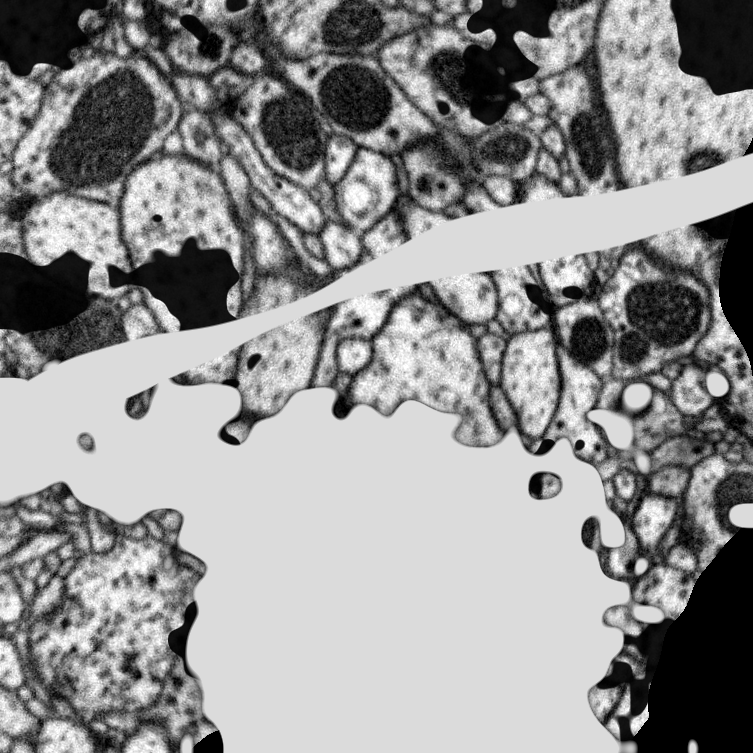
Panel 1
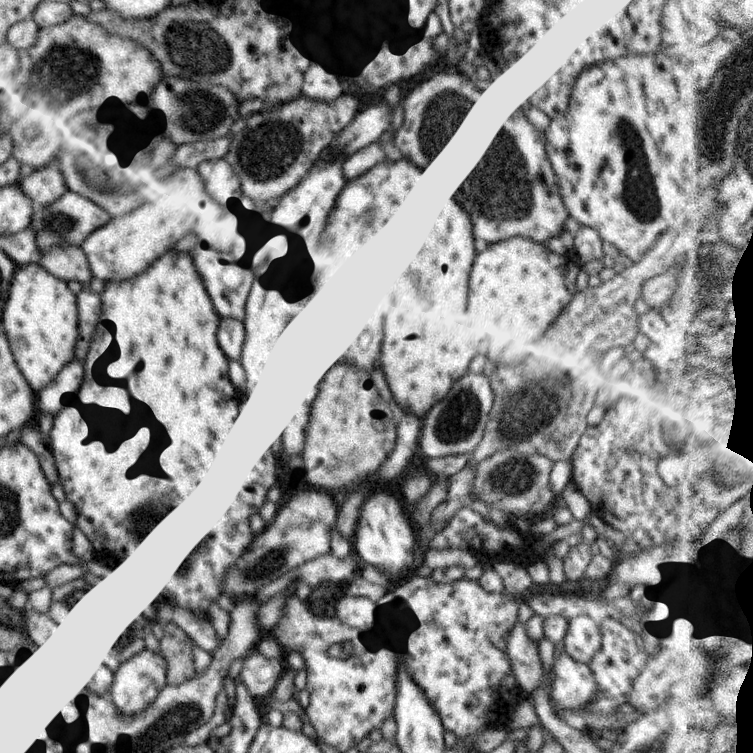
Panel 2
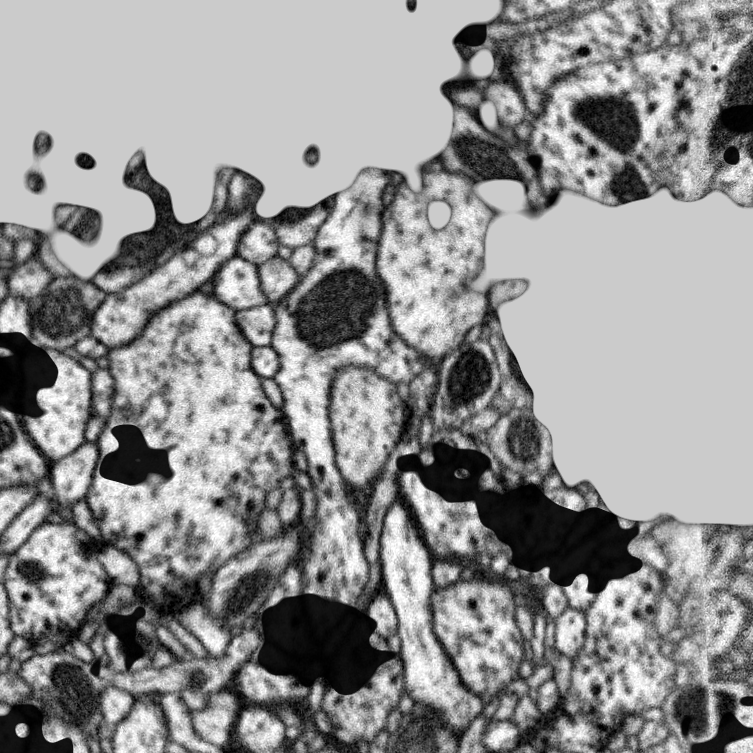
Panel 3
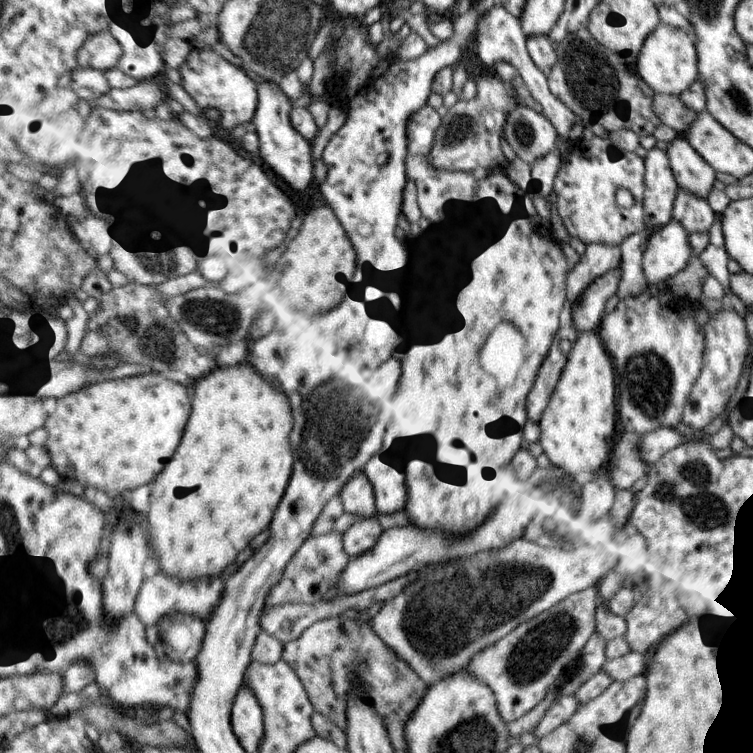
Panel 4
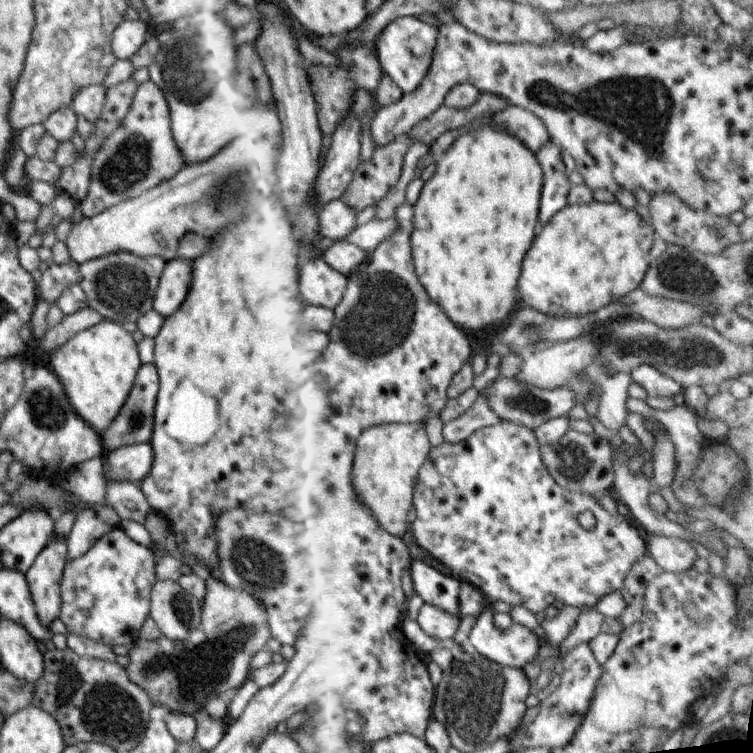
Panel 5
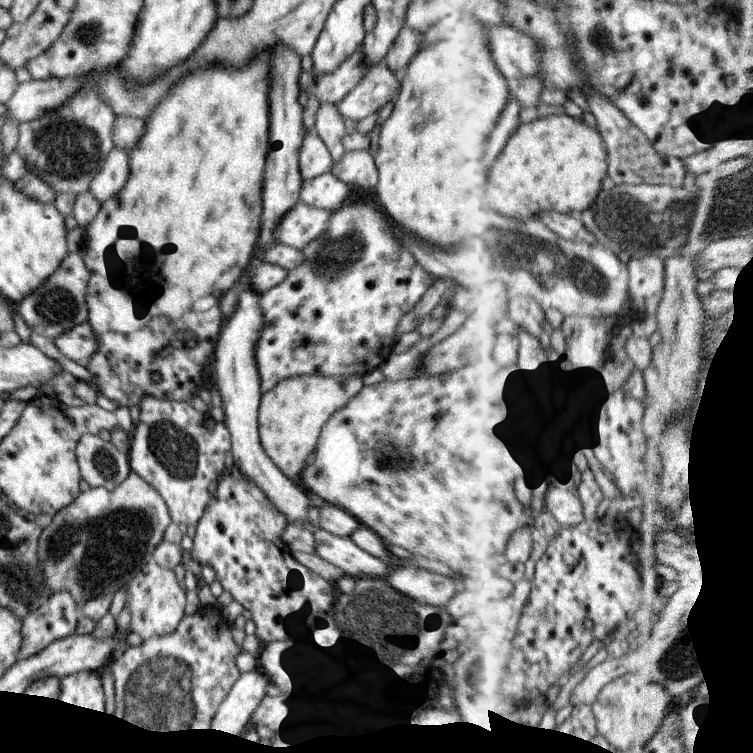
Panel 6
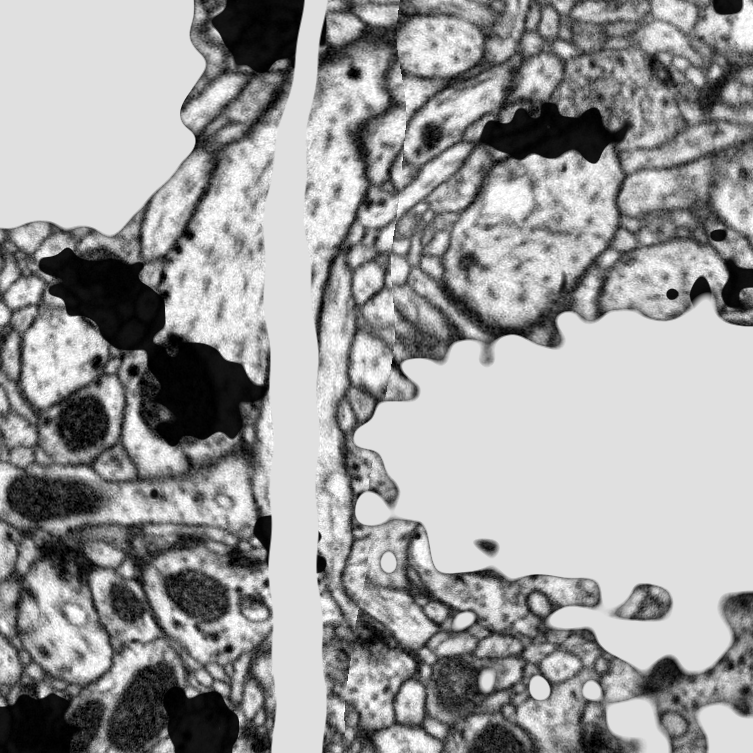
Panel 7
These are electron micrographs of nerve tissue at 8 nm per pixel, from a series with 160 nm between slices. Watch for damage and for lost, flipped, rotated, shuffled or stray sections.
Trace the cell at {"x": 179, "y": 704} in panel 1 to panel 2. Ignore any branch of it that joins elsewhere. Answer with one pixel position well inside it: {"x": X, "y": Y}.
{"x": 348, "y": 699}

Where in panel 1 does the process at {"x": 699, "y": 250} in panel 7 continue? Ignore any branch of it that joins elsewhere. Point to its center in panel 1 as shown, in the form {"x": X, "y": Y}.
{"x": 73, "y": 240}

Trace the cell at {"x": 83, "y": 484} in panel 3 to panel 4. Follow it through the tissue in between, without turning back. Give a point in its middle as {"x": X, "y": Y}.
{"x": 598, "y": 257}

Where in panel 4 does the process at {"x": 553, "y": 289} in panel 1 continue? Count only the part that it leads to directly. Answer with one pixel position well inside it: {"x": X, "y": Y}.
{"x": 597, "y": 496}

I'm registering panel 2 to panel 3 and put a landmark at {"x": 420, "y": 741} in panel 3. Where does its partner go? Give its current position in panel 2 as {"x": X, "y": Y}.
{"x": 386, "y": 738}

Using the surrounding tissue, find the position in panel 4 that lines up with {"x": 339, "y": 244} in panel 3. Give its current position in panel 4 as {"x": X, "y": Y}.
{"x": 305, "y": 506}

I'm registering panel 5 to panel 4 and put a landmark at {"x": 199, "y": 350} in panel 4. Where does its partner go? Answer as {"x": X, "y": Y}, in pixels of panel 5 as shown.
{"x": 520, "y": 362}

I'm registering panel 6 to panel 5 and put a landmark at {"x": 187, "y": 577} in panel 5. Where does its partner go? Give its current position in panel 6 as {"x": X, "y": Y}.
{"x": 120, "y": 450}

